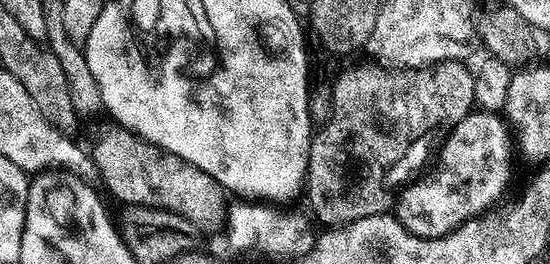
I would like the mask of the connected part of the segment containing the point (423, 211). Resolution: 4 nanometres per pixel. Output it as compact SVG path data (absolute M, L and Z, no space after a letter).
M471 111L465 118L461 118L461 122L457 122L455 128L446 133L444 140L447 141L439 152L435 169L428 176L420 175L412 179L398 193L393 205L393 215L401 222L401 226L405 226L407 232L426 240L439 240L460 228L465 221L484 215L489 209L487 207L502 194L503 187L507 184L507 159L511 152L513 156L513 142L509 137L508 125L492 112Z

